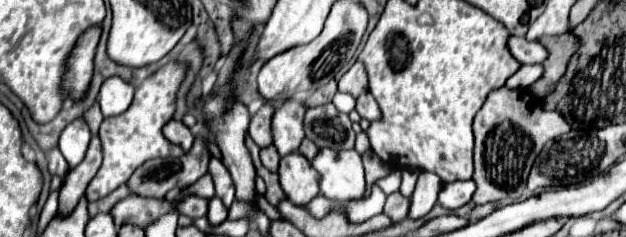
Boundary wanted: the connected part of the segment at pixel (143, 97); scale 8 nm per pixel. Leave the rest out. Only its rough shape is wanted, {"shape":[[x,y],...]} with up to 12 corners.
{"shape":[[160,67],[124,113],[102,121],[102,165],[88,201],[110,195],[154,157],[175,159],[162,127],[186,69]]}

